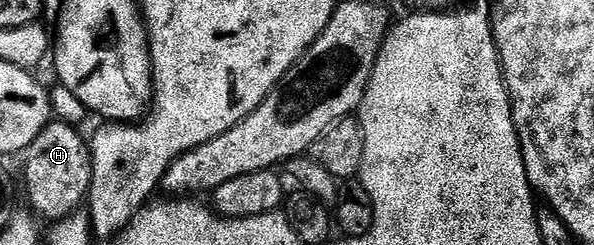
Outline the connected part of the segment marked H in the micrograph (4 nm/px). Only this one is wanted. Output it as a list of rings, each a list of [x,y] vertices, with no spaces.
[[[52,121],[25,152],[27,164],[23,179],[27,182],[27,199],[43,217],[58,221],[74,214],[83,199],[91,194],[91,148],[67,123]]]

